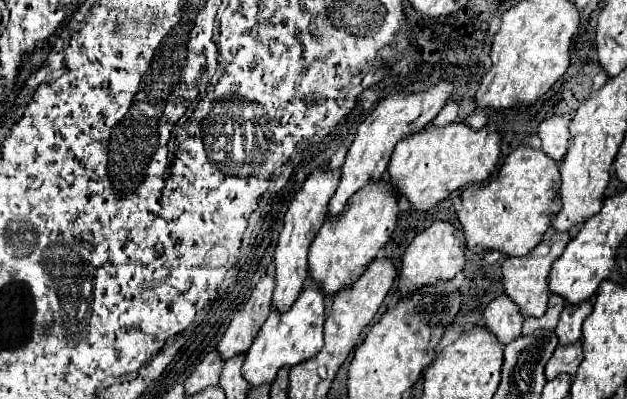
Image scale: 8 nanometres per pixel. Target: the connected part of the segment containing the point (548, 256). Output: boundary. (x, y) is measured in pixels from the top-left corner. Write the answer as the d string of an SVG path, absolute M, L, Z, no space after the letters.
M550 229L548 235L544 237L544 241L540 245L536 245L528 255L520 255L520 257L506 257L502 263L502 277L504 277L504 293L508 293L508 297L520 305L524 317L528 315L544 315L546 311L546 303L548 303L548 275L552 269L554 259L566 249L566 245L570 243L570 233L568 231L556 231Z

